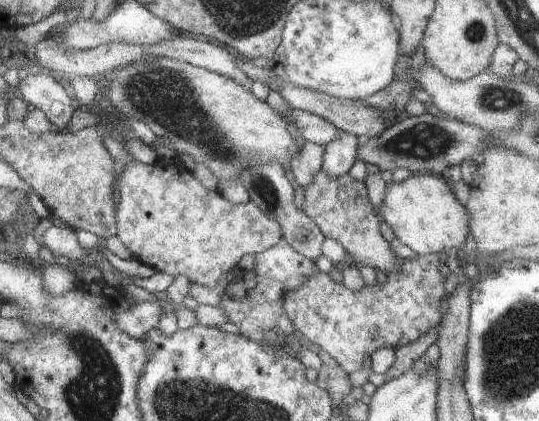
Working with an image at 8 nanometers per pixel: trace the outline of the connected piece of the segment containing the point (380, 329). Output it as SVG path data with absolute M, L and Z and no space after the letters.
M428 254L428 255L417 255L417 258L412 259L404 259L403 257L397 256L396 260L398 261L398 269L394 271L389 271L388 274L385 273L386 280L384 283L373 283L372 285L368 285L365 281L365 284L360 288L360 291L353 292L342 283L336 283L327 273L319 271L316 268L315 272L308 276L305 279L304 285L300 286L298 289L288 290L283 296L283 307L286 315L289 317L289 320L292 322L292 326L296 326L302 333L305 338L309 339L309 342L312 342L314 345L317 344L324 354L331 356L337 363L341 365L341 368L350 375L355 371L358 371L363 367L363 360L365 360L365 356L369 356L373 354L376 350L380 348L393 348L397 350L399 347L404 347L406 344L411 344L411 342L416 341L417 338L421 338L423 334L429 334L433 328L437 327L440 321L442 320L440 312L441 312L441 300L443 300L443 296L445 296L445 287L443 284L446 281L446 276L443 276L439 271L439 257L440 254Z

